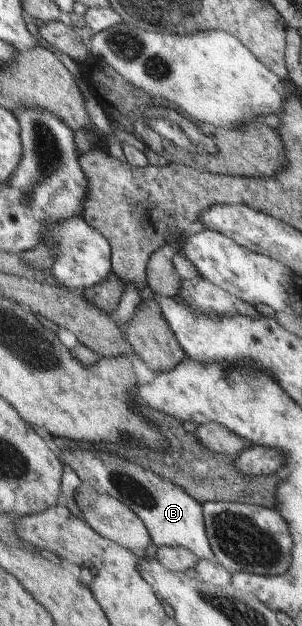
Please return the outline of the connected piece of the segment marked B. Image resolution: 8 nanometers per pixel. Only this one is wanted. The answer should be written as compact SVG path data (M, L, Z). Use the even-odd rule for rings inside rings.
M81 444L68 449L57 449L58 457L78 475L82 485L98 494L115 496L118 501L134 510L144 522L152 543L160 546L185 547L197 555L197 559L216 560L206 533L204 507L185 489L169 479L158 476L139 464L116 454L98 452Z

